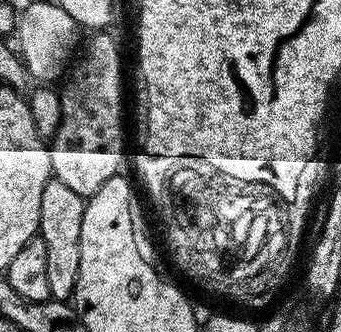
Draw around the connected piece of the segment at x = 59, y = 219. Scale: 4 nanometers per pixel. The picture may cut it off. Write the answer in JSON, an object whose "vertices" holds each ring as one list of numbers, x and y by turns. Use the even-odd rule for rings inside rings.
{"vertices":[[51,178,44,185,44,193,40,193,40,225,38,235,44,241,44,249,48,249,48,289,51,300,73,300,76,289,76,277,80,273,80,224,84,222,86,199,73,189,68,189,64,181]]}

